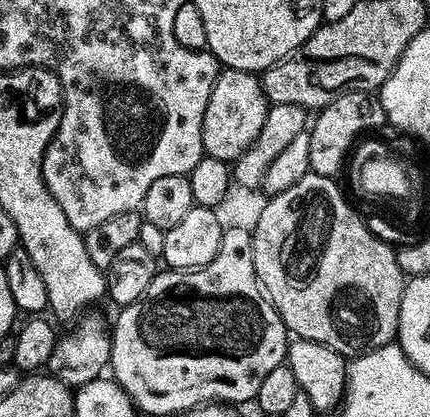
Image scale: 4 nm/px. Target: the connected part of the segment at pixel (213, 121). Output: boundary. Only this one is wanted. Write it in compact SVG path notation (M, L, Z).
M225 68L219 72L205 107L202 125L203 152L210 157L230 163L254 143L266 120L270 103L263 93L257 74Z

